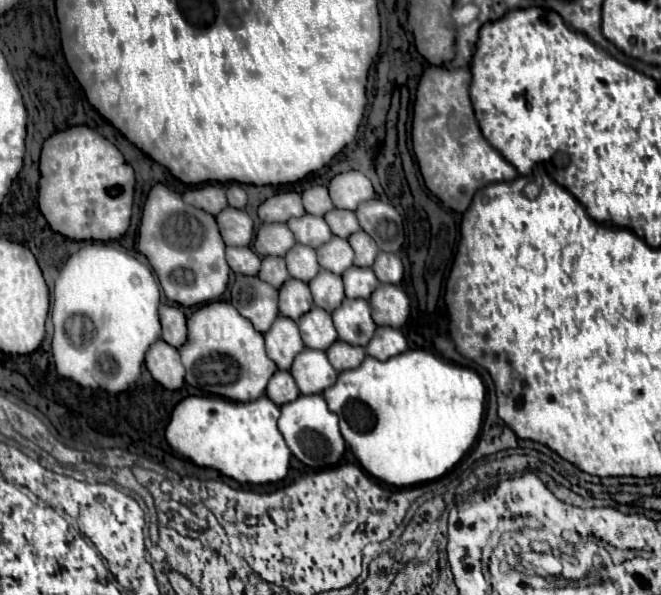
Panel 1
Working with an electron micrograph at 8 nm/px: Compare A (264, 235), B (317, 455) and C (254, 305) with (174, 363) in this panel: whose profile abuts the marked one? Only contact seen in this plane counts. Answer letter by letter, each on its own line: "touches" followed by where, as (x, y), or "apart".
A: apart
B: apart
C: apart

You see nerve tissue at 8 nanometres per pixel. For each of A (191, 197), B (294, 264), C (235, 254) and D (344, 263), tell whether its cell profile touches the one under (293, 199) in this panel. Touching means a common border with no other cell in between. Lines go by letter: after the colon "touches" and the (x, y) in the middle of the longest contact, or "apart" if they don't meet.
A: apart
B: apart
C: apart
D: apart

